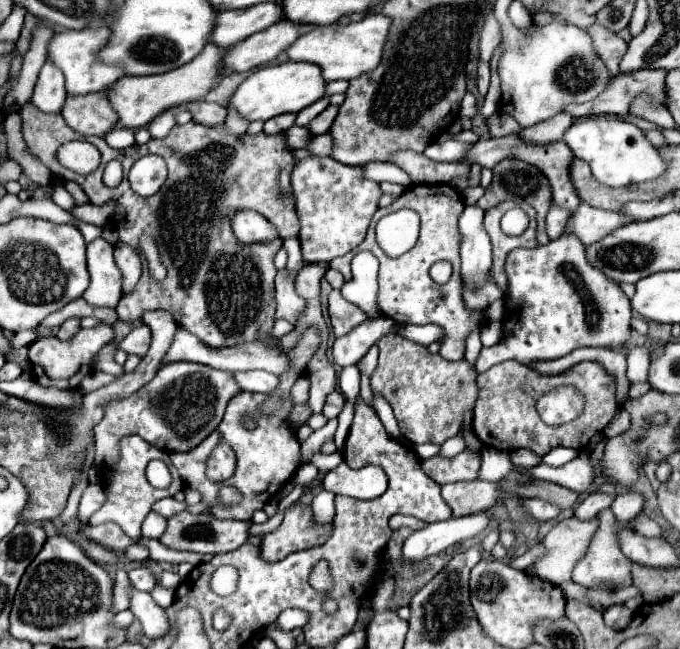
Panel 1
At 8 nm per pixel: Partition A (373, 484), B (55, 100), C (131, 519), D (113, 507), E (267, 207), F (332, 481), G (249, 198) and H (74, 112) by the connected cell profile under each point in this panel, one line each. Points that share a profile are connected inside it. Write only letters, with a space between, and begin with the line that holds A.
A F
B
C D
E G
H

